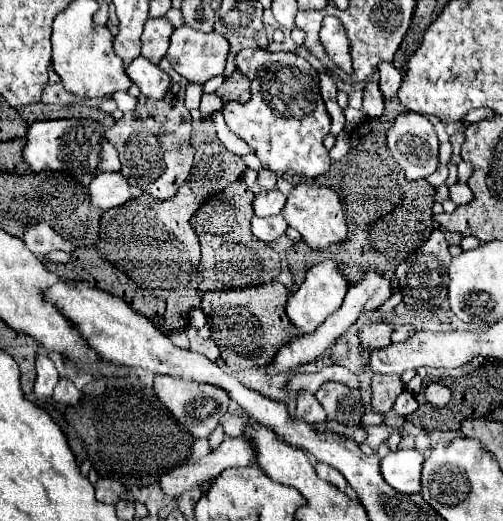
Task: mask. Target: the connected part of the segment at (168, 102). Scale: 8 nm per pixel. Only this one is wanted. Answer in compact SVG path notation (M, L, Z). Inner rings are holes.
M167 67L165 71L171 75L171 85L165 97L159 101L139 97L135 109L125 113L107 131L109 143L119 153L123 165L121 173L127 179L127 183L139 187L155 199L171 199L193 167L193 149L189 145L191 115L183 105L187 79L183 79L171 67Z

